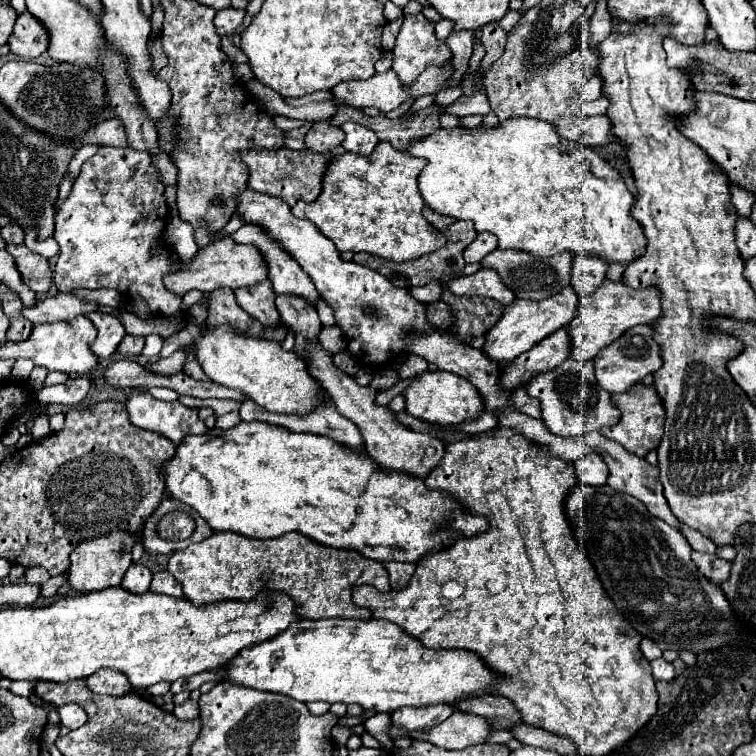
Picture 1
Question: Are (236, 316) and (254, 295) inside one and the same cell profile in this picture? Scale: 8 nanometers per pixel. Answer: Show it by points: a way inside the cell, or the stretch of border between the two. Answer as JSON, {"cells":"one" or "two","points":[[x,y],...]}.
{"cells":"two","points":[[234,291],[237,304],[248,315],[251,315],[263,326],[270,329]]}

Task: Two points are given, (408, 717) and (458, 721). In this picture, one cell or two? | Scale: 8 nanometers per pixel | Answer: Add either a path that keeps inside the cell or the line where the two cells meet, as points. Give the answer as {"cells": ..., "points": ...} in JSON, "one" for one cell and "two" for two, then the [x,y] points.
{"cells":"two","points":[[408,733],[426,732],[431,730],[431,728],[437,727],[441,722],[449,719],[455,708]]}

